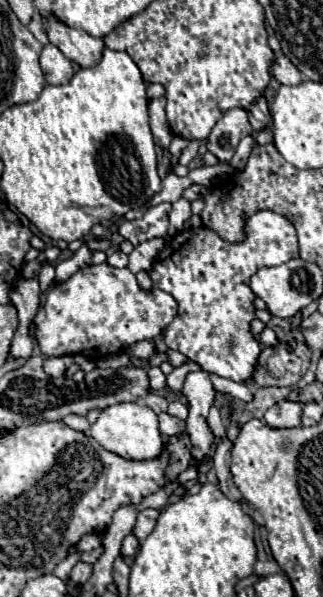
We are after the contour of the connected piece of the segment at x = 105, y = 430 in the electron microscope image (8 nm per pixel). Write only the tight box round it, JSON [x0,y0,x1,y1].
[89,403,163,459]

